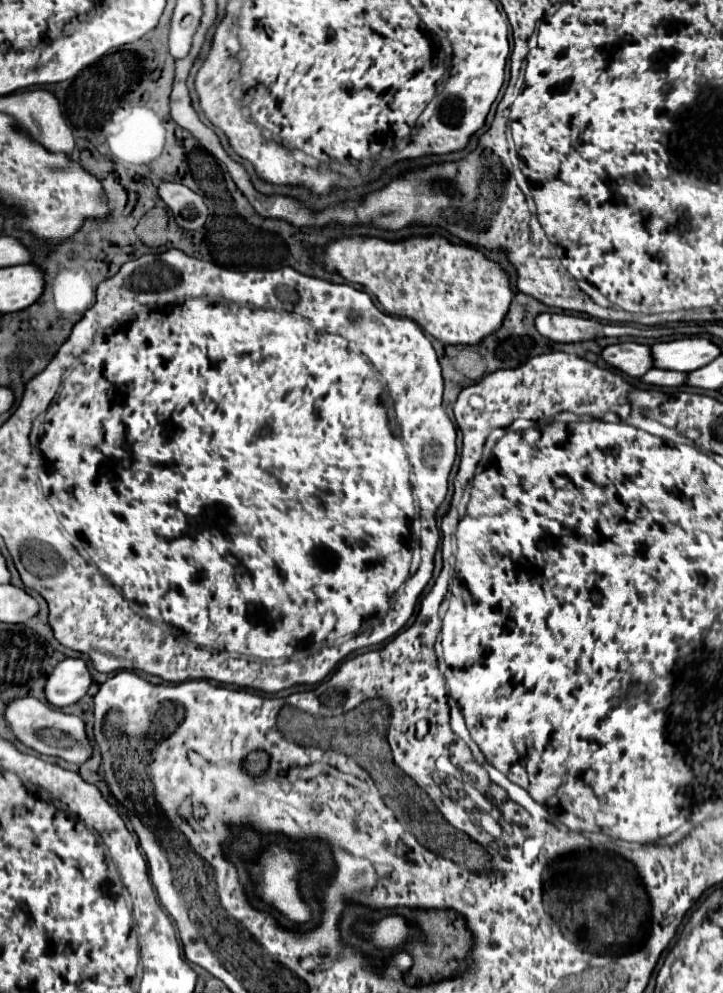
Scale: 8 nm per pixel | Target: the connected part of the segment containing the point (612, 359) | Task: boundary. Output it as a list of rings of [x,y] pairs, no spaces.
[[[617,343],[603,349],[603,359],[631,377],[643,377],[653,369],[653,351],[641,343]]]

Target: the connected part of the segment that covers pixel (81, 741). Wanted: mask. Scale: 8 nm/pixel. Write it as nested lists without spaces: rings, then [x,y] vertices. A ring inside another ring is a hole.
[[[23,697],[23,699],[11,701],[11,703],[7,705],[5,719],[9,721],[11,731],[15,733],[15,737],[17,737],[21,743],[25,743],[27,747],[31,747],[31,749],[35,749],[35,751],[39,751],[39,753],[43,753],[43,755],[61,757],[61,759],[65,759],[65,761],[69,761],[69,763],[77,763],[77,765],[85,763],[85,761],[91,759],[91,755],[93,755],[91,741],[89,741],[89,737],[87,737],[87,733],[85,733],[83,721],[81,721],[77,715],[67,715],[67,713],[63,713],[63,711],[57,711],[55,707],[43,703],[43,701],[35,699],[35,697]],[[43,729],[55,729],[55,731],[67,733],[67,735],[71,735],[71,737],[75,739],[75,743],[71,745],[71,749],[69,749],[69,747],[51,747],[51,745],[47,745],[47,741],[41,737],[41,731],[43,731]]]

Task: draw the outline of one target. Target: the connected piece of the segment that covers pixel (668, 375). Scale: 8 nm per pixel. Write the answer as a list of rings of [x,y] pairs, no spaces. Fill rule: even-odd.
[[[653,369],[649,375],[645,375],[641,381],[657,387],[681,387],[685,385],[687,373],[677,373],[677,371],[667,371],[667,369]]]

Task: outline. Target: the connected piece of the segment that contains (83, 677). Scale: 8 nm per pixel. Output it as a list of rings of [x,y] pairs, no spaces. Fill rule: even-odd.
[[[65,659],[53,673],[49,675],[49,683],[45,687],[47,701],[55,707],[67,707],[77,703],[89,687],[93,685],[93,677],[83,659]]]

